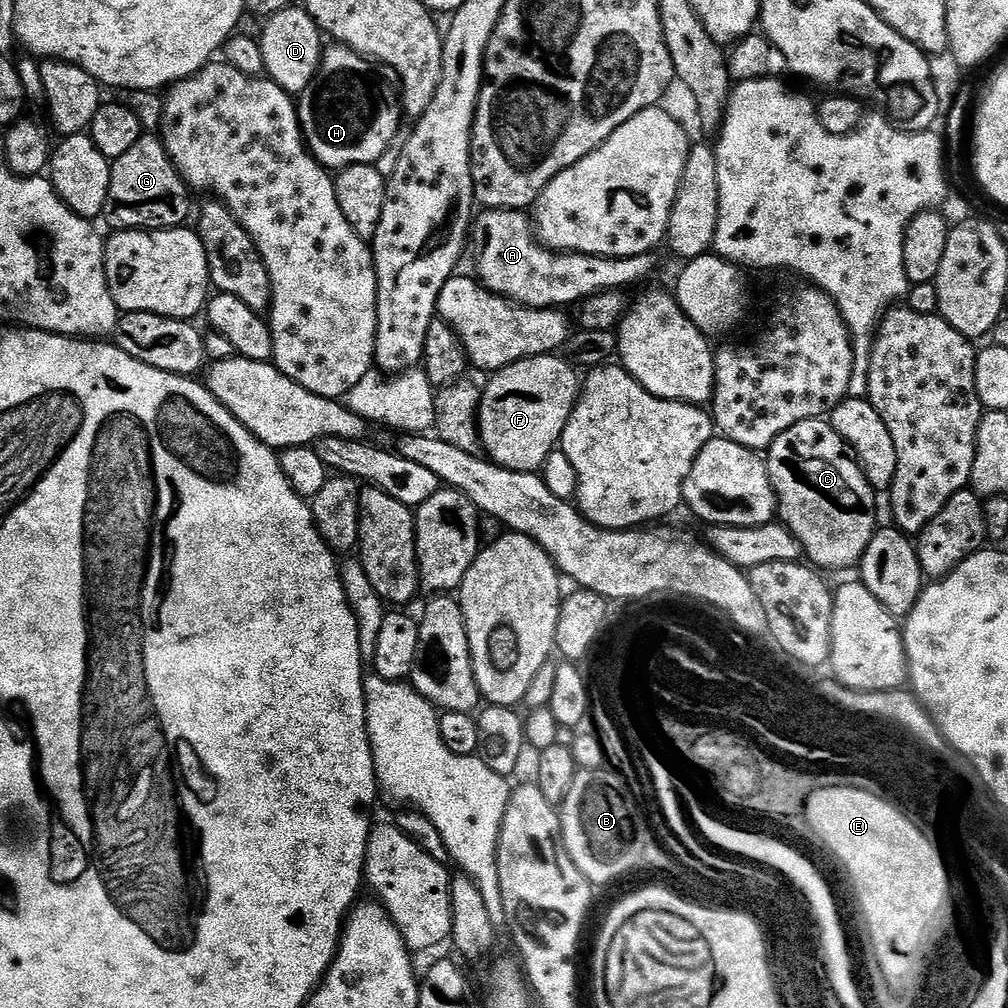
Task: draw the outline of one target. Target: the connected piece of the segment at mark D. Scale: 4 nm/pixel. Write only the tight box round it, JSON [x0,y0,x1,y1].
[259,7,322,94]

